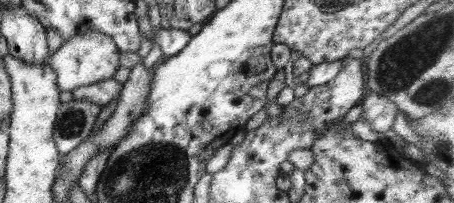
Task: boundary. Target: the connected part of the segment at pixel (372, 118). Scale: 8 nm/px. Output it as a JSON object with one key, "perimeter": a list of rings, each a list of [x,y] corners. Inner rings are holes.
{"perimeter":[[[368,93],[362,106],[360,119],[369,123],[371,129],[377,132],[380,137],[383,137],[385,132],[392,129],[393,122],[399,111],[394,101],[379,94]]]}

